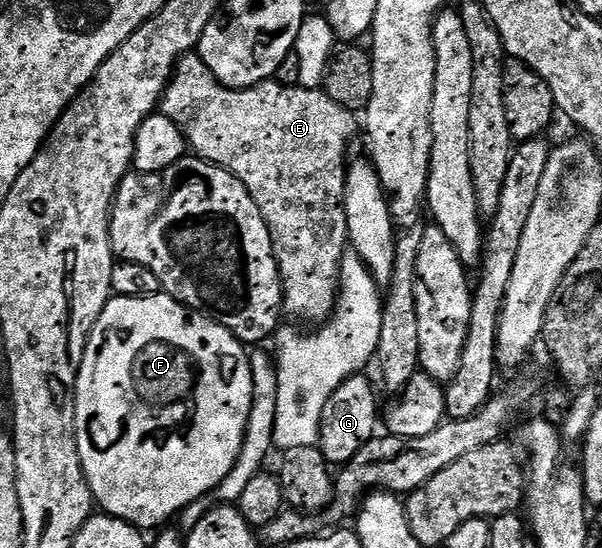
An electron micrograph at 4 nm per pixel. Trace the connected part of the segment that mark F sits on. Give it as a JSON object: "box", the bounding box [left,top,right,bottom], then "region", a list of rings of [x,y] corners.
{"box":[76,292,254,532],"region":[[[161,292],[149,298],[108,299],[106,308],[98,316],[82,356],[82,364],[76,381],[76,439],[78,456],[82,460],[84,477],[97,507],[105,515],[121,518],[141,532],[155,531],[163,527],[167,518],[175,519],[192,501],[211,492],[230,475],[235,462],[242,452],[244,433],[248,430],[252,401],[254,400],[254,380],[251,374],[249,351],[225,326],[198,310],[189,310],[176,299]]]}

